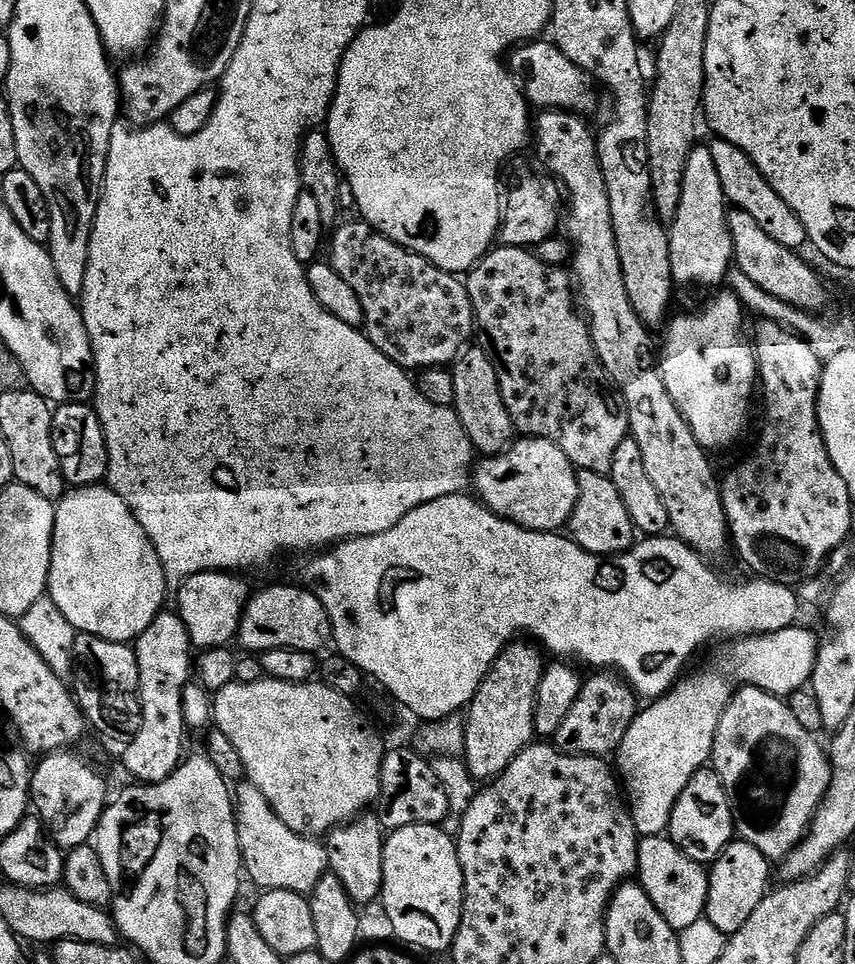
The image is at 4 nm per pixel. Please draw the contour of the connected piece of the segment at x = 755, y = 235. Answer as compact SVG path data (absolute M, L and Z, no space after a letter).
M729 207L728 229L732 235L734 264L742 270L742 274L758 282L766 294L774 294L774 298L793 304L803 312L816 314L824 310L820 308L828 304L828 288L820 281L819 274L800 257L799 251L774 242L774 238L770 238L770 234L766 234L766 230L754 222L753 216L741 208Z

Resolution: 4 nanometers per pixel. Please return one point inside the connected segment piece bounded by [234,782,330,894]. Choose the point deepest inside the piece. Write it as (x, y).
(273, 856)

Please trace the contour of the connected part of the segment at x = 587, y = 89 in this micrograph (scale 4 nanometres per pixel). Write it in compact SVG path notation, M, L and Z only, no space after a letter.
M537 38L521 44L510 56L510 71L520 81L529 105L536 110L563 110L577 114L589 114L588 112L594 111L597 89L592 77L587 76L578 66L574 66L574 62L570 62L570 58L566 58L566 54L558 50L555 42L545 40Z

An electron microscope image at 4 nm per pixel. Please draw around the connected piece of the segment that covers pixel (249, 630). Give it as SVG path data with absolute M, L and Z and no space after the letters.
M276 584L273 588L253 591L240 619L238 644L248 652L263 654L270 650L289 648L313 654L319 648L329 647L332 640L332 623L326 614L326 606L318 602L313 592L303 586L295 588L292 584Z

